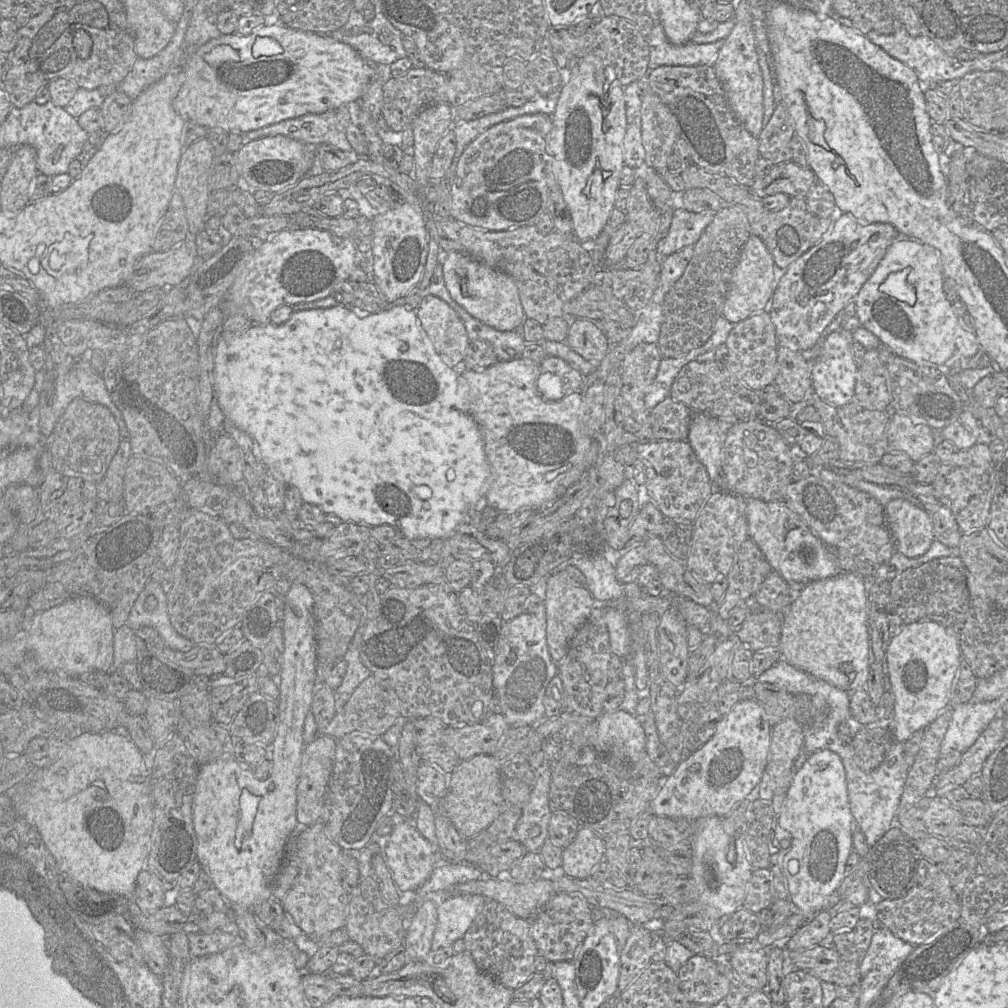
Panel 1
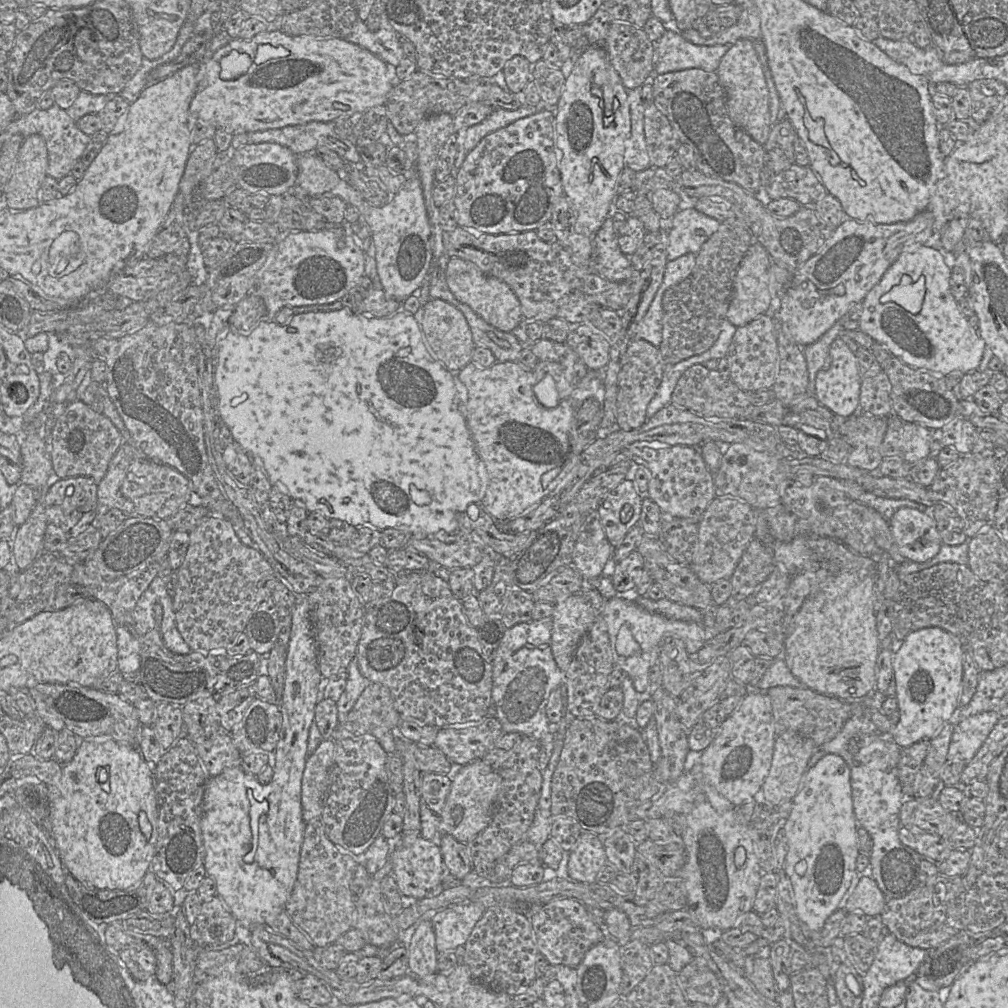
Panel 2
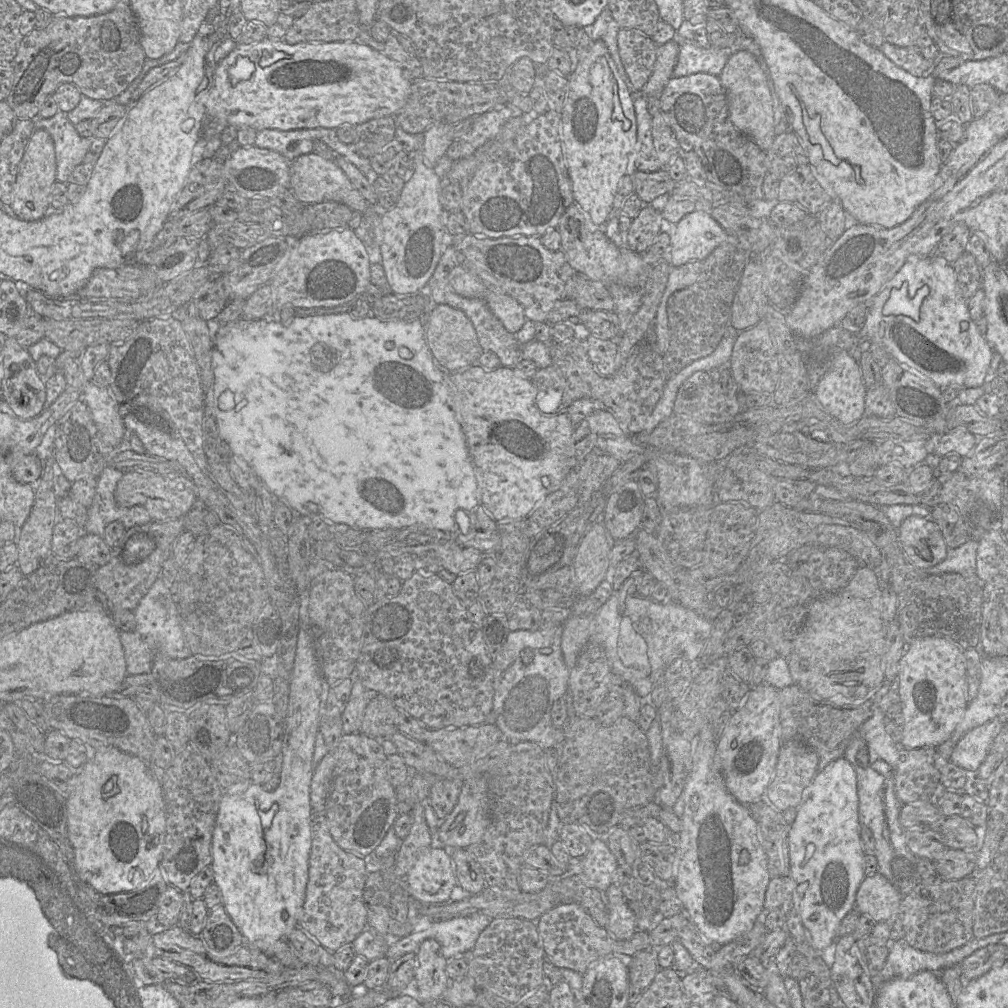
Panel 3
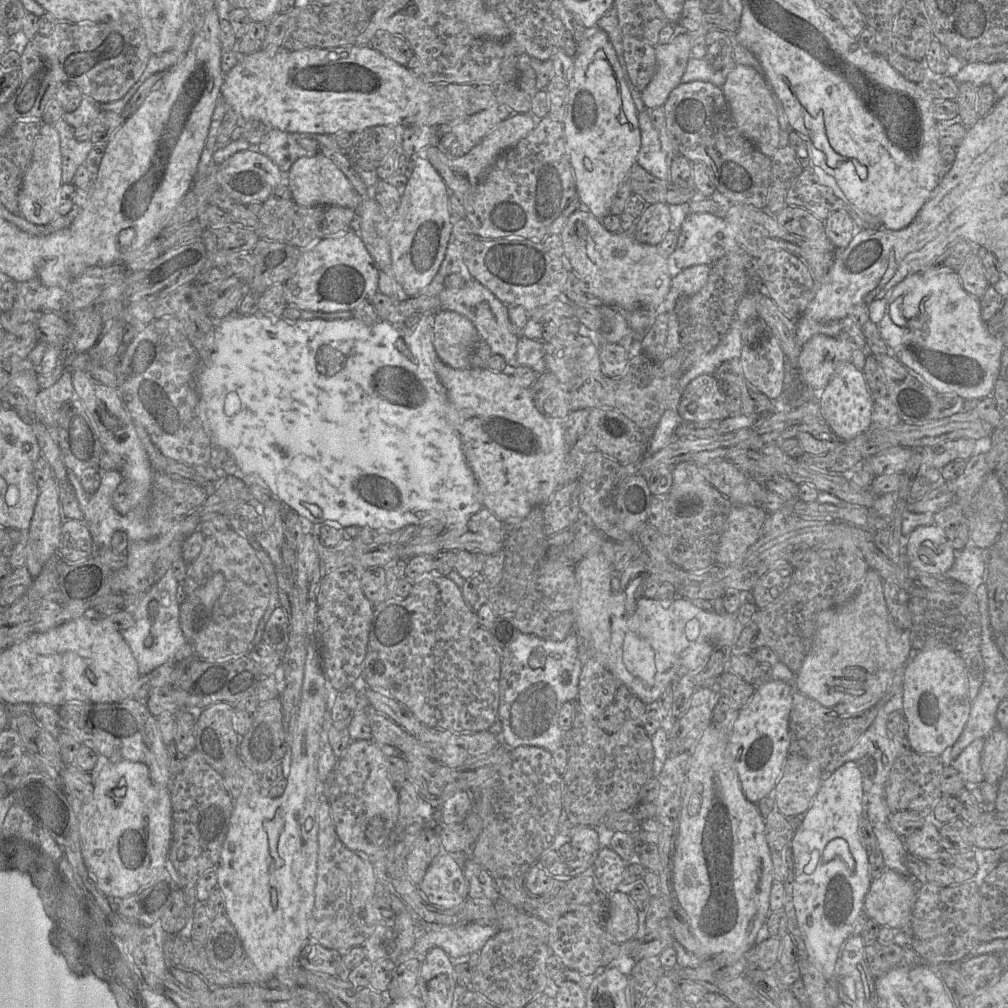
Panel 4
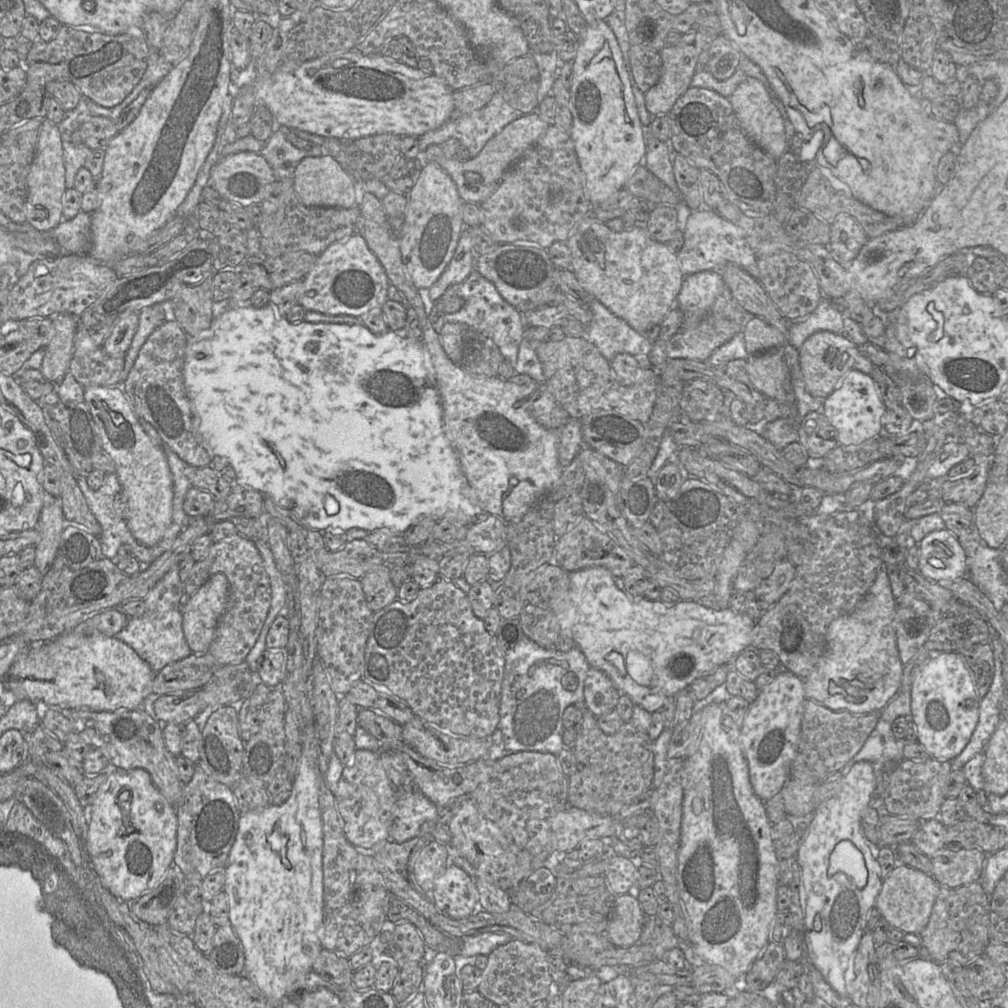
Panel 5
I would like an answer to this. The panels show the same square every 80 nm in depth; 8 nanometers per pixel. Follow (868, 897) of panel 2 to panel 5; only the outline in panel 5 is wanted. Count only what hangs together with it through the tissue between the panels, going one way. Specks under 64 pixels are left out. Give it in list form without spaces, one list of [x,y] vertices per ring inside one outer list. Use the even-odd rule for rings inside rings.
[[[898,864],[883,879],[874,908],[892,928],[897,928],[904,933],[920,934],[929,921],[940,888],[941,886],[932,875],[904,864]]]

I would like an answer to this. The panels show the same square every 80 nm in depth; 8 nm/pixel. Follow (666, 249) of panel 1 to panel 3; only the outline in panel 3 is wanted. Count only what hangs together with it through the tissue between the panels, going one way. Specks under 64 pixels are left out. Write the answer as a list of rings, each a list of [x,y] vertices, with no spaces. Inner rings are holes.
[[[696,209],[686,214],[675,230],[671,230],[671,264],[677,267],[690,261],[703,261],[727,235],[709,213]]]

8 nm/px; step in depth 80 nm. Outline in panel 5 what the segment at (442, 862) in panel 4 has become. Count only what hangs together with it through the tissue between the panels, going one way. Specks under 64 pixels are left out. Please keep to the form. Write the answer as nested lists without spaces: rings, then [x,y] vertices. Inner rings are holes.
[[[454,864],[435,878],[430,898],[441,913],[454,920],[468,918],[479,909],[474,879]]]

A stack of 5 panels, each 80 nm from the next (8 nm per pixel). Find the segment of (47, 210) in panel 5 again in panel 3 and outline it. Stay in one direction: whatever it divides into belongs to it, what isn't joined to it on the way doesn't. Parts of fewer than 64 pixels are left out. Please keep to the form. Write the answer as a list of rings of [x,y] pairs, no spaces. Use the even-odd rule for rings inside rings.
[[[37,128],[31,135],[19,163],[13,188],[13,200],[9,205],[14,215],[26,221],[43,218],[51,210],[51,189],[56,182],[56,156],[50,134]]]

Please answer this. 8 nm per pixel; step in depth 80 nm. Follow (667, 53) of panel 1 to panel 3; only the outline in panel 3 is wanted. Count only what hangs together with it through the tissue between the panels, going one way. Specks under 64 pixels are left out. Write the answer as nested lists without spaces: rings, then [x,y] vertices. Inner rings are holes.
[[[677,34],[674,40],[679,44],[679,55],[673,77],[695,73],[708,73],[719,77],[729,57],[734,53],[731,47],[700,47]]]

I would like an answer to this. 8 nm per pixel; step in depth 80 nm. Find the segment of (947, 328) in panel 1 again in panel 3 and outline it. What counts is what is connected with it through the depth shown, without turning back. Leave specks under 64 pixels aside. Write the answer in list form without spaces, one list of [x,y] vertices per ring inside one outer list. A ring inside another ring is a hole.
[[[932,254],[929,256],[910,256],[902,268],[895,274],[895,276],[884,284],[882,289],[872,299],[869,300],[866,306],[866,321],[859,332],[861,339],[868,340],[869,342],[878,342],[883,344],[892,358],[897,360],[902,365],[908,366],[916,373],[930,379],[941,389],[974,388],[979,387],[984,383],[988,375],[988,370],[991,364],[994,350],[986,340],[985,336],[979,331],[974,321],[971,319],[967,300],[965,300],[959,293],[956,276],[952,265],[949,264],[946,259],[940,255]]]

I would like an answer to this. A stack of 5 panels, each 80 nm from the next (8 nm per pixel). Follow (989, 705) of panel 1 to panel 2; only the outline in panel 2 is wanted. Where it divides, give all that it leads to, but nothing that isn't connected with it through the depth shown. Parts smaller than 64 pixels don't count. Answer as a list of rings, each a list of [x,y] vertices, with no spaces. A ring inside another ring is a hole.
[[[987,711],[967,717],[955,725],[948,748],[948,759],[958,758],[969,762],[1000,717],[997,711]]]

